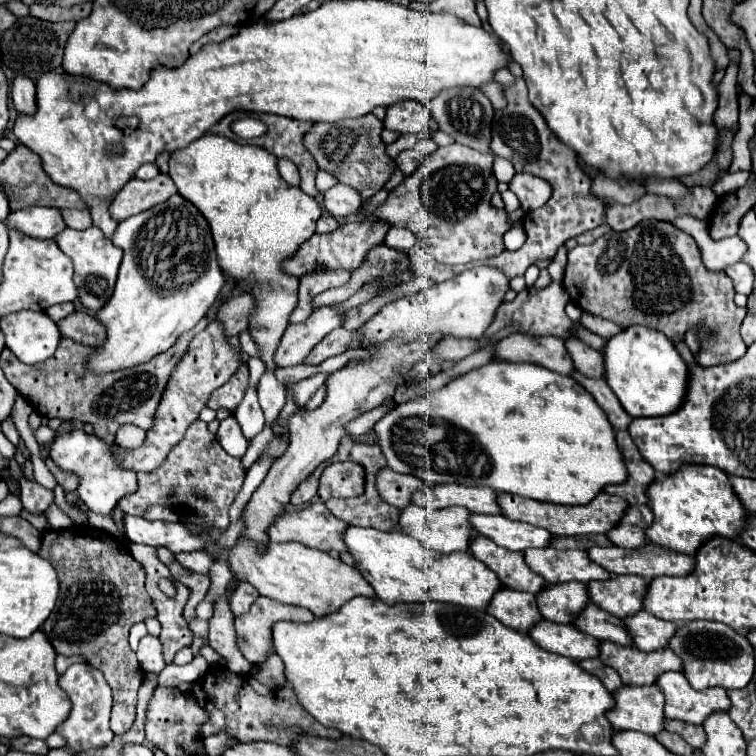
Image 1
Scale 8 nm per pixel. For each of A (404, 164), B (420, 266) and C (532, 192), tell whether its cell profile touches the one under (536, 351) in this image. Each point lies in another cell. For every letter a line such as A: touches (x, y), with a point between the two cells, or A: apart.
A: apart
B: apart
C: apart

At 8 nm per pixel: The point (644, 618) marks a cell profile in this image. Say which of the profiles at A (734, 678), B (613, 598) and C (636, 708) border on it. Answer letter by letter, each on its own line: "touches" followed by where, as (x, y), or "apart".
A: touches (671, 635)
B: touches (632, 614)
C: apart

